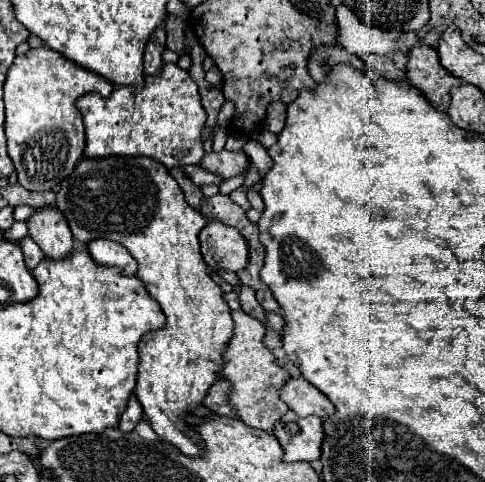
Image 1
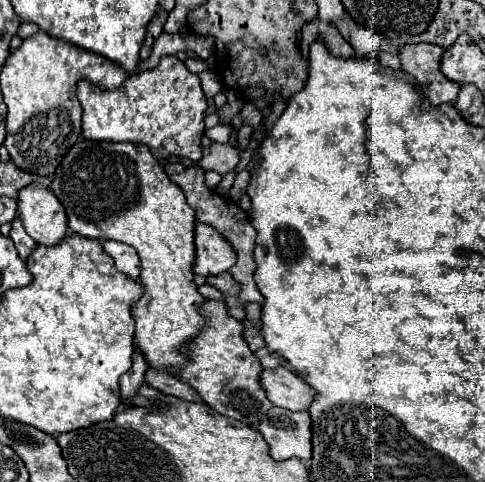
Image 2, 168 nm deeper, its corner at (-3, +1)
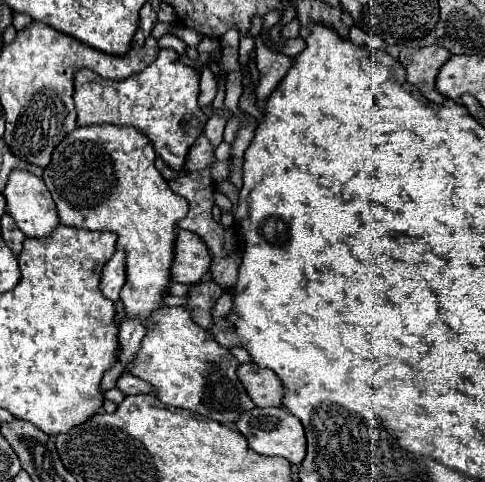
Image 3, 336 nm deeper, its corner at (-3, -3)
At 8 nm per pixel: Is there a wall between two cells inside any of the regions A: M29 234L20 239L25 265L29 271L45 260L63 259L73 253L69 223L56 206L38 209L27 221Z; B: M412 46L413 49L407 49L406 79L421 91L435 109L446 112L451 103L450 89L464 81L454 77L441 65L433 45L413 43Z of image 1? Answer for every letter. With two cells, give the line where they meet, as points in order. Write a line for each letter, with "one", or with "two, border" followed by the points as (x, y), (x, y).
A: two, border (27, 236), (38, 246), (45, 257)
B: one

